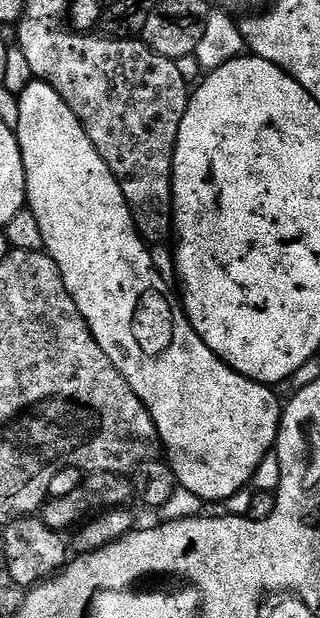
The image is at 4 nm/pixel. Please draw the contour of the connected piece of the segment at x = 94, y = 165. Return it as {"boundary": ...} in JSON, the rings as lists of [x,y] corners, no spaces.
{"boundary":[[[35,79],[30,81],[27,88],[18,94],[17,98],[18,122],[16,135],[22,161],[24,162],[24,174],[26,175],[26,208],[33,214],[37,225],[40,226],[42,246],[46,255],[52,258],[52,262],[56,262],[56,266],[64,280],[64,286],[68,290],[76,310],[84,318],[92,338],[96,338],[96,342],[100,346],[100,350],[104,350],[108,362],[112,362],[112,366],[116,366],[116,370],[120,370],[120,374],[128,382],[128,386],[132,386],[136,398],[140,398],[140,402],[146,407],[150,420],[158,431],[161,447],[165,451],[167,448],[174,455],[171,459],[169,458],[168,465],[174,473],[177,487],[184,491],[191,491],[196,498],[203,502],[209,502],[209,500],[226,501],[231,498],[232,494],[245,489],[253,481],[254,472],[260,466],[261,460],[270,454],[275,445],[277,445],[278,425],[282,421],[284,409],[283,401],[278,401],[278,396],[274,393],[277,391],[271,385],[258,384],[255,380],[249,380],[247,376],[241,376],[235,368],[229,368],[217,354],[212,350],[208,350],[208,346],[202,341],[200,334],[196,334],[196,330],[188,322],[186,313],[182,310],[181,303],[176,299],[175,293],[174,296],[170,293],[170,288],[166,285],[168,283],[167,277],[161,276],[157,269],[154,268],[150,257],[151,249],[134,225],[134,216],[130,212],[128,202],[124,198],[112,170],[108,170],[104,158],[100,158],[96,146],[92,146],[92,138],[88,138],[84,126],[76,118],[76,114],[72,114],[72,110],[64,102],[64,98],[60,98],[60,94],[56,94],[56,90],[52,90],[50,84],[45,84],[44,81]]]}

